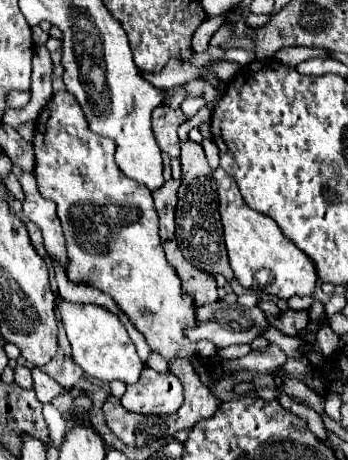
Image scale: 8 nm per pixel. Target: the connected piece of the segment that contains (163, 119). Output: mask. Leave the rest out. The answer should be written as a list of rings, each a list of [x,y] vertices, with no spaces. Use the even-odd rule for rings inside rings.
[[[159,106],[153,110],[153,134],[157,138],[157,144],[161,152],[165,152],[171,158],[179,156],[179,138],[177,138],[177,128],[187,122],[187,116],[183,114],[181,108],[169,108],[169,106]]]

